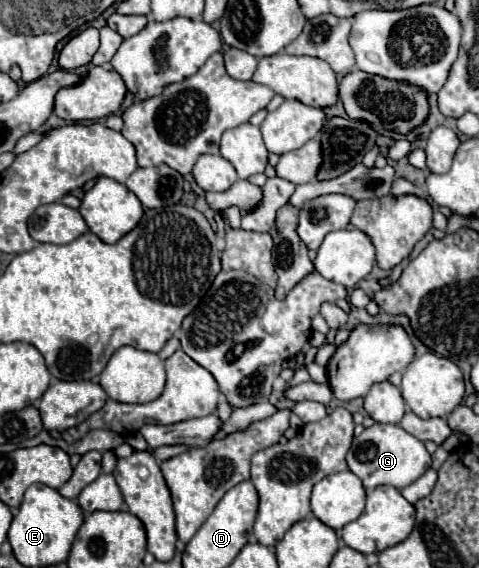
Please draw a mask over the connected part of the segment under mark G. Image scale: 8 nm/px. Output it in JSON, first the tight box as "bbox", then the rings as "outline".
{"bbox":[347,423,431,491],"outline":[[[375,423],[373,427],[365,429],[359,437],[353,439],[353,445],[347,453],[347,465],[349,471],[361,479],[367,491],[379,485],[391,485],[395,489],[403,489],[413,481],[417,481],[431,467],[431,455],[427,453],[425,445],[417,437],[409,435],[405,429],[397,425]]]}

